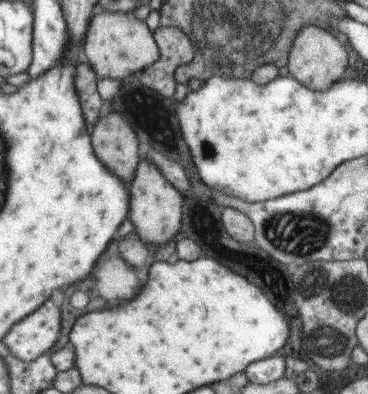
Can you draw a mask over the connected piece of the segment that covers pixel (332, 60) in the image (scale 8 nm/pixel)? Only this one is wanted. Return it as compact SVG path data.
M318 24L302 26L292 40L292 48L288 56L289 75L294 76L300 84L309 90L328 90L336 80L344 77L348 68L348 52L338 41L336 34L328 28L321 28Z

